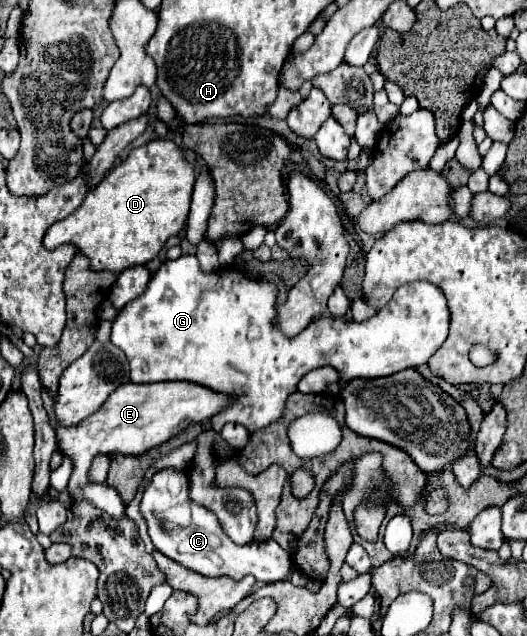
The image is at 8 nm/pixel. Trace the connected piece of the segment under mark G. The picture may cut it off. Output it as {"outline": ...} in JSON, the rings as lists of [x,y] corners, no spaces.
{"outline":[[[192,254],[180,256],[178,260],[166,260],[152,276],[146,292],[130,300],[118,312],[112,322],[112,344],[126,354],[130,362],[130,380],[136,384],[188,380],[224,394],[234,394],[236,402],[212,418],[212,428],[220,432],[224,424],[238,422],[252,432],[280,418],[286,398],[296,392],[300,378],[314,368],[334,366],[340,372],[342,382],[352,378],[390,376],[400,370],[426,364],[448,336],[450,314],[446,298],[442,290],[438,286],[430,286],[430,282],[400,286],[392,300],[366,322],[356,324],[338,318],[320,318],[294,338],[286,338],[278,328],[274,328],[276,294],[276,286],[264,280],[250,280],[236,268],[204,274]]]}

